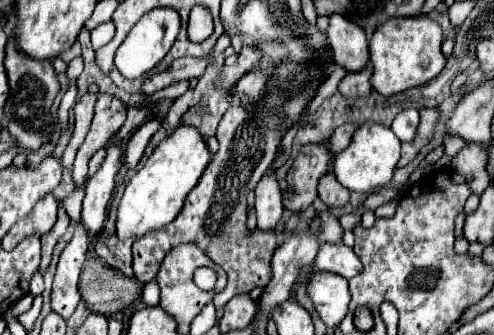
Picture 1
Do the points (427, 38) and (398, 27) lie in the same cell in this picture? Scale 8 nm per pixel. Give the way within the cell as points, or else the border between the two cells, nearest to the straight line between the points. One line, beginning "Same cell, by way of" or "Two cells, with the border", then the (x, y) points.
Same cell, by way of (414, 32)

